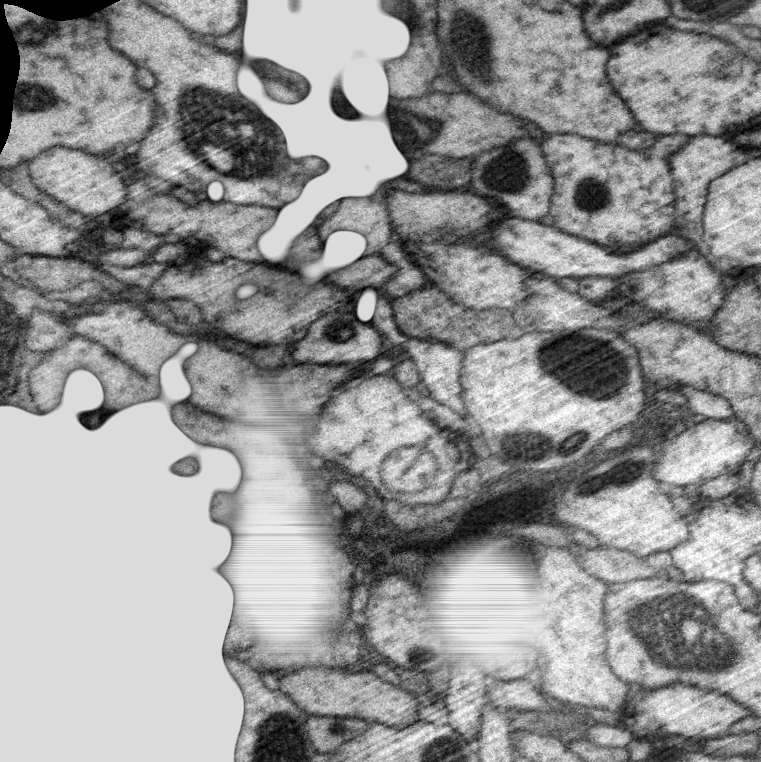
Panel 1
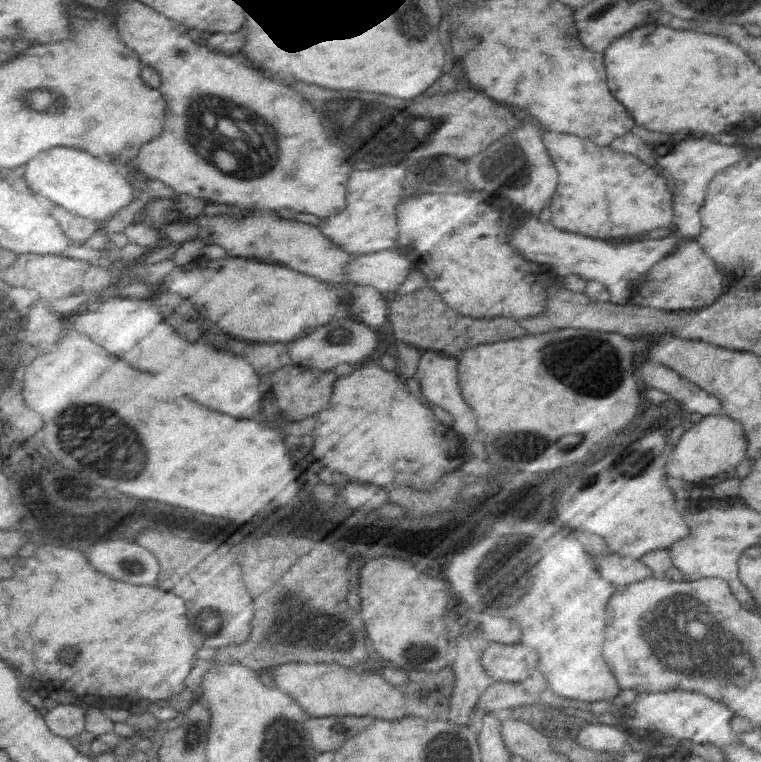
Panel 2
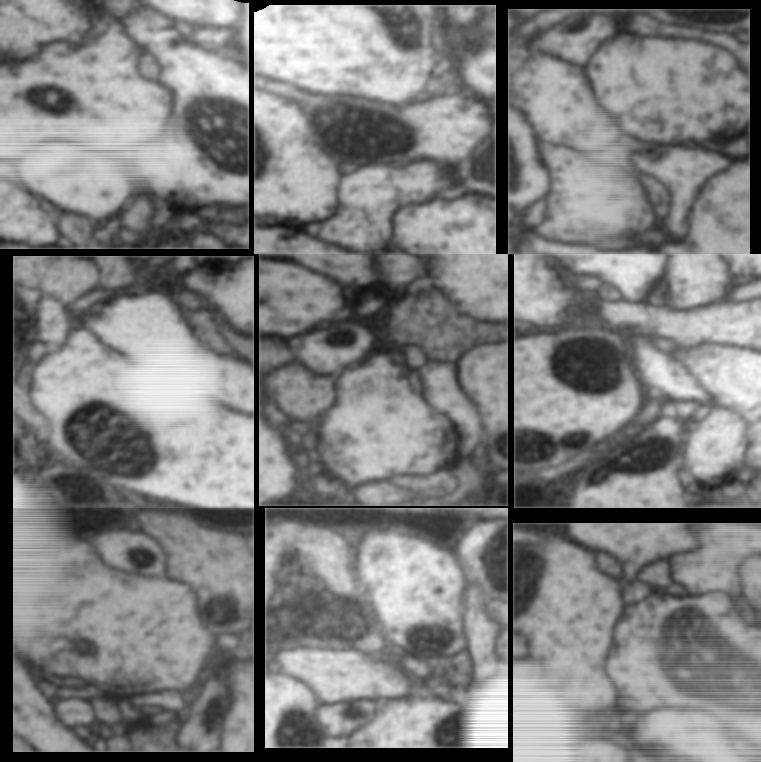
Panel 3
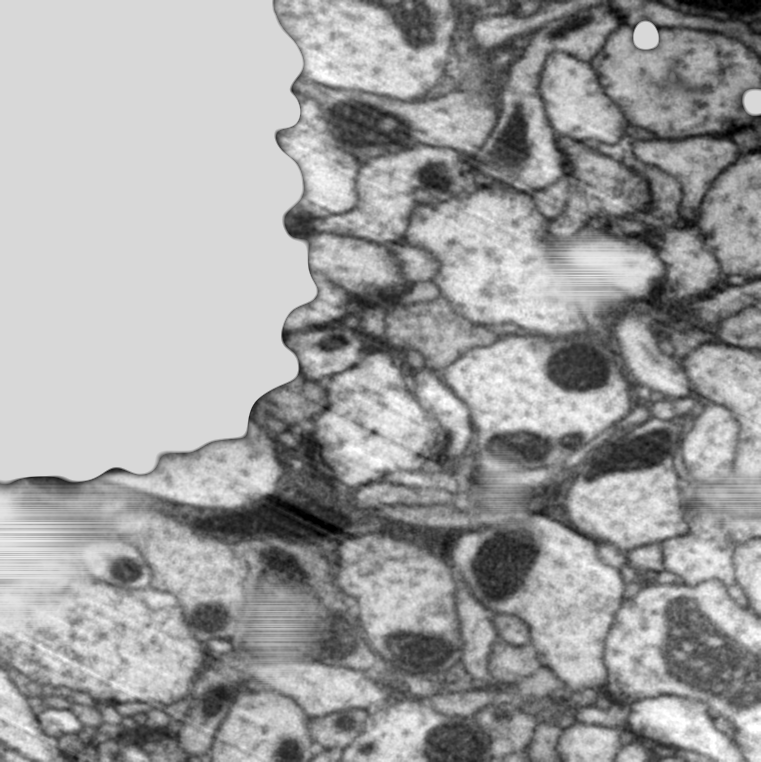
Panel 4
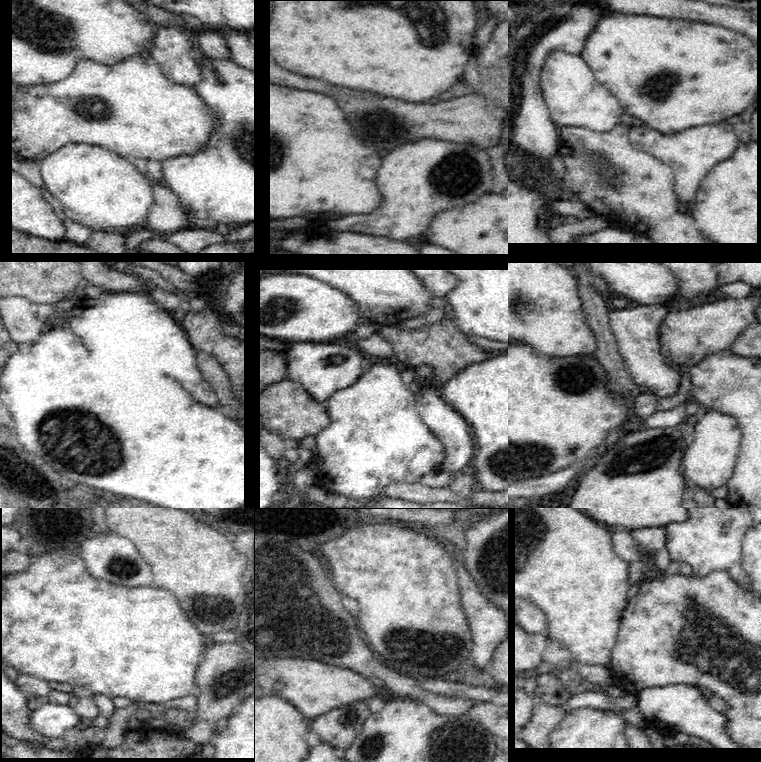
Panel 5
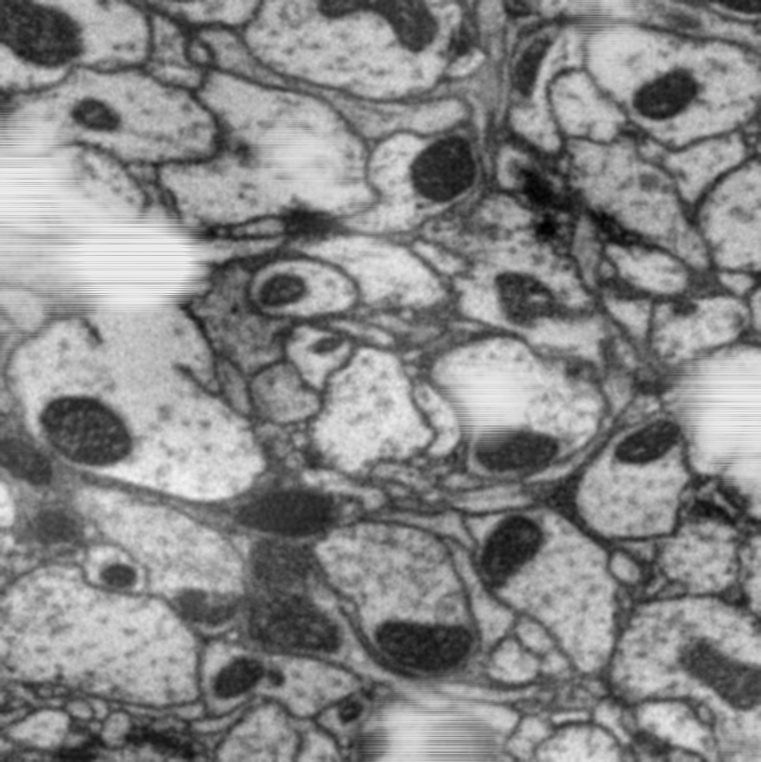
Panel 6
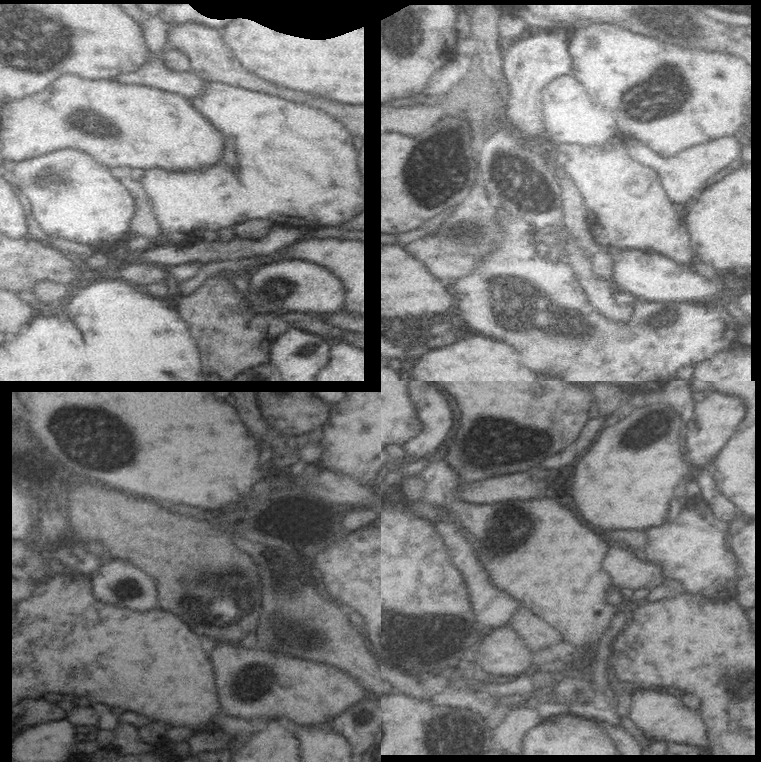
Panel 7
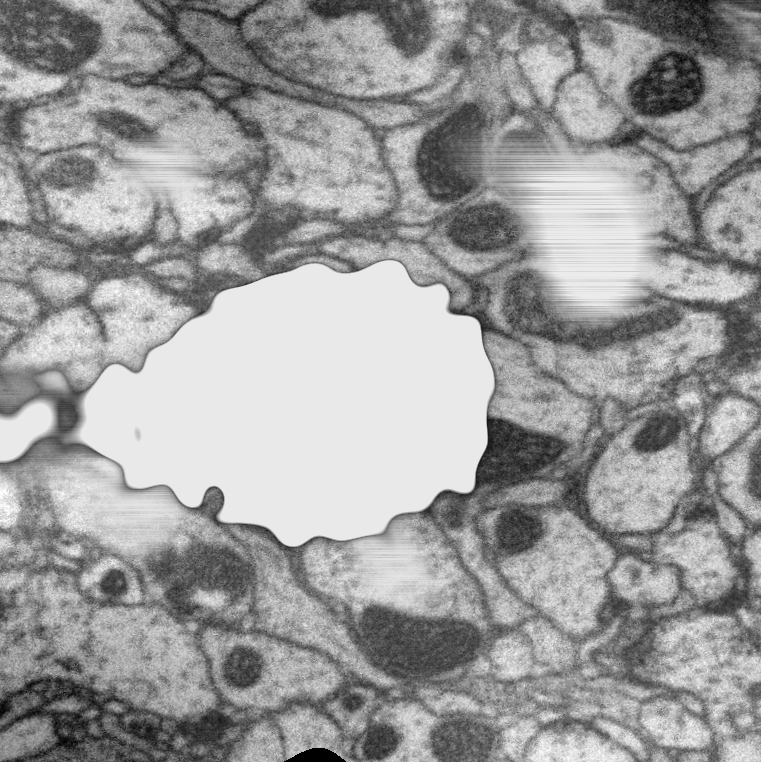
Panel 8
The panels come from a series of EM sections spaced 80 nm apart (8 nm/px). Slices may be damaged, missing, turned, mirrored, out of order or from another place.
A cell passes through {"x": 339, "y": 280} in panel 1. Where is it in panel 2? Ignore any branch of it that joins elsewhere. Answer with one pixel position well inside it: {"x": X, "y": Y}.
{"x": 387, "y": 270}

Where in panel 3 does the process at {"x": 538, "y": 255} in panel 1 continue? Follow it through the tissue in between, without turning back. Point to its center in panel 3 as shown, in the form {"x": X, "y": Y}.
{"x": 635, "y": 267}

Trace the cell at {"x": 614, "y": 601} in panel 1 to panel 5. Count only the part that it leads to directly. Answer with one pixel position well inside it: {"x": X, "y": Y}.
{"x": 709, "y": 632}

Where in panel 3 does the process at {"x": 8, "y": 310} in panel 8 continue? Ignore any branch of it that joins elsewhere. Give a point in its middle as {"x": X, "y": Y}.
{"x": 53, "y": 321}

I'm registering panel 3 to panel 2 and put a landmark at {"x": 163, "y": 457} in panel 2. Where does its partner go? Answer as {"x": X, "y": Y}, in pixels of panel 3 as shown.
{"x": 176, "y": 458}

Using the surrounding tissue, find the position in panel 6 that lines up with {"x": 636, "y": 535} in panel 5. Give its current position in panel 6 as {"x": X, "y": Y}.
{"x": 629, "y": 550}

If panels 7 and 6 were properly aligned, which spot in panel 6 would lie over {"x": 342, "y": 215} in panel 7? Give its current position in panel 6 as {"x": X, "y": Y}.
{"x": 359, "y": 211}

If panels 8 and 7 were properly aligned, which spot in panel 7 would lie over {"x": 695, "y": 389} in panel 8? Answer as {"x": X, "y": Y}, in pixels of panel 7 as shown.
{"x": 688, "y": 381}

